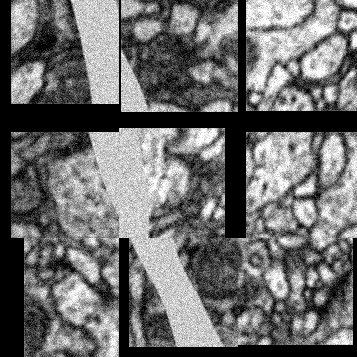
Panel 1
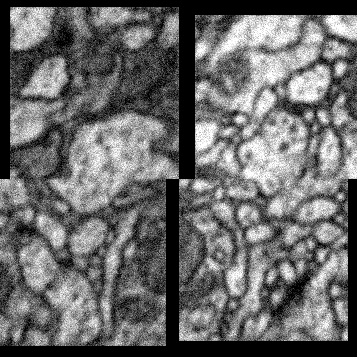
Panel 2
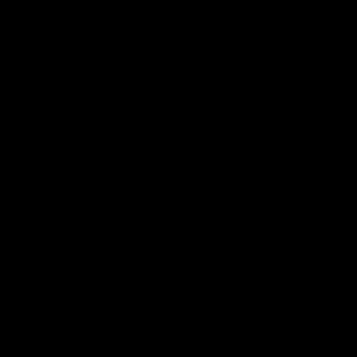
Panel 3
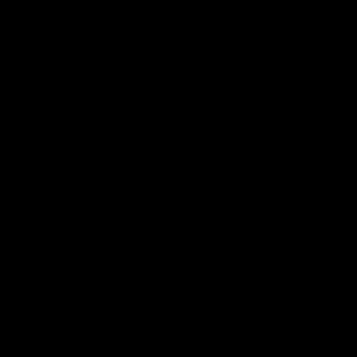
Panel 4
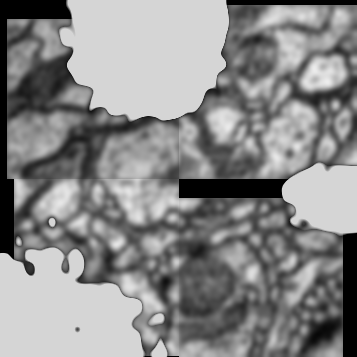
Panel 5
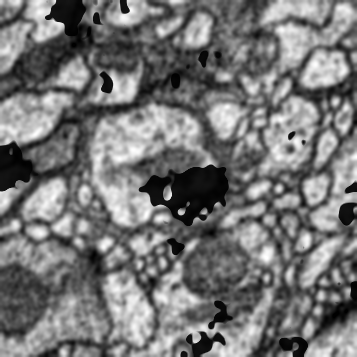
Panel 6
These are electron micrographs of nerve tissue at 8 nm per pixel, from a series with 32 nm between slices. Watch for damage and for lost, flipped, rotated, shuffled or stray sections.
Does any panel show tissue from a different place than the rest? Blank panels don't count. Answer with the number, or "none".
none

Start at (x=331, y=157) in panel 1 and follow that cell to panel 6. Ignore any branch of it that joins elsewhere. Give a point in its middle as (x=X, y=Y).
(x=344, y=119)

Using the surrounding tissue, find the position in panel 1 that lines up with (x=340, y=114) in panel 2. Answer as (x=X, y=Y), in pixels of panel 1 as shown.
(x=347, y=91)

